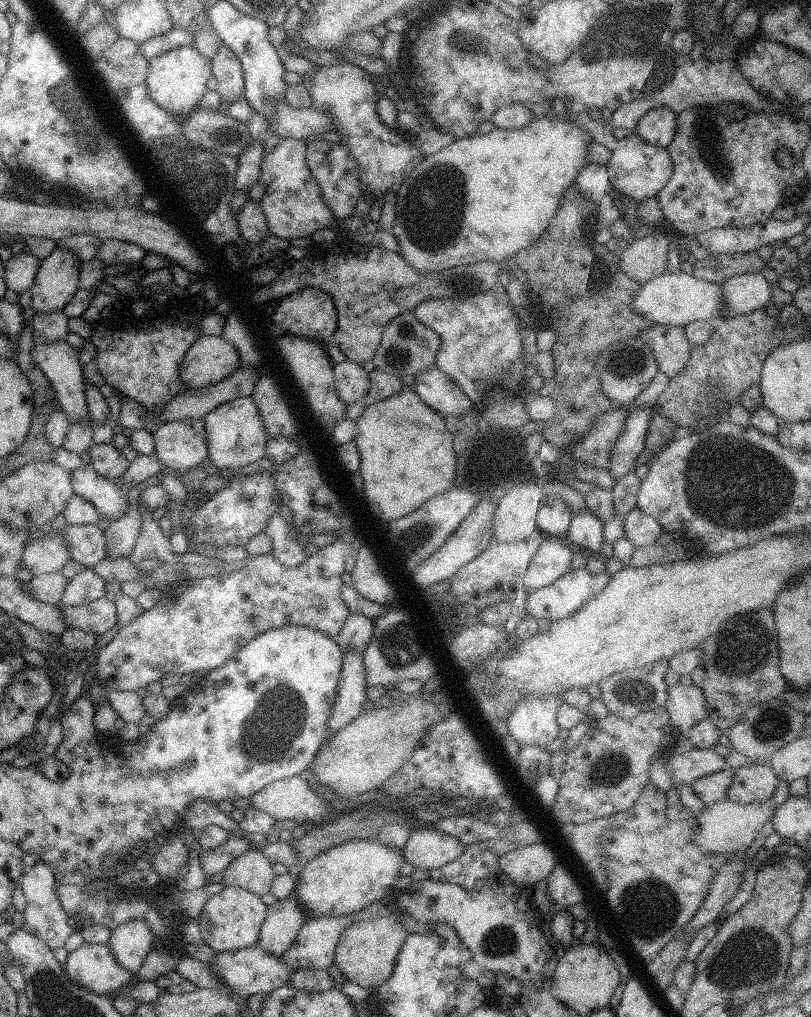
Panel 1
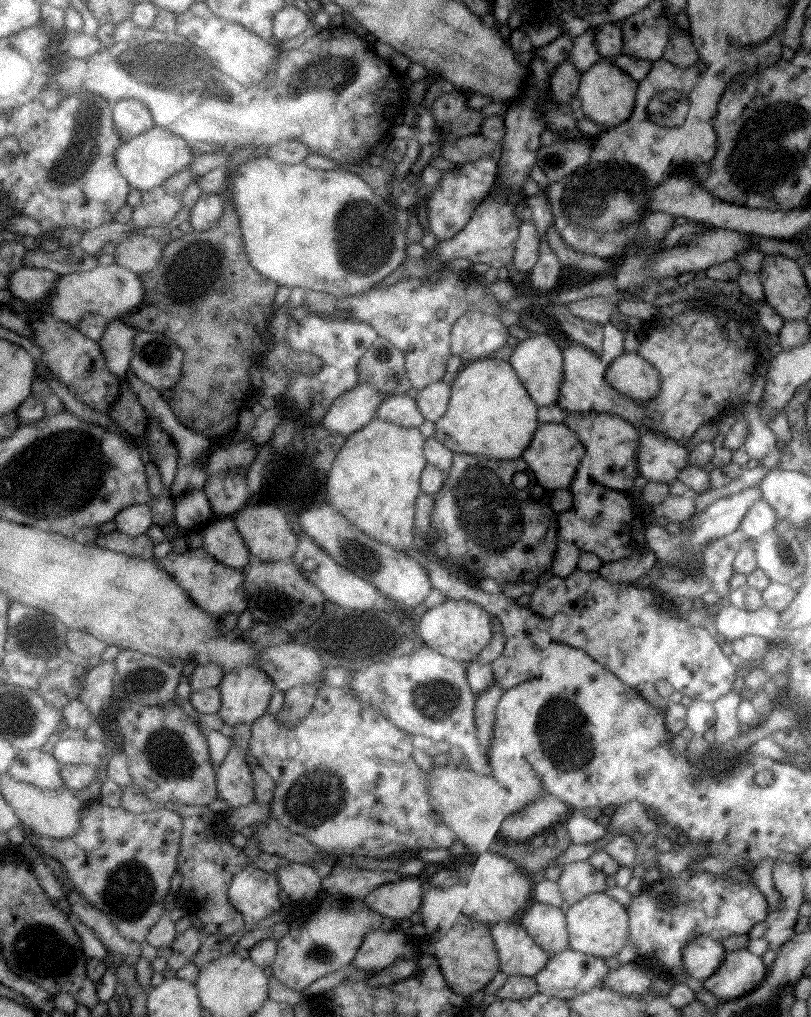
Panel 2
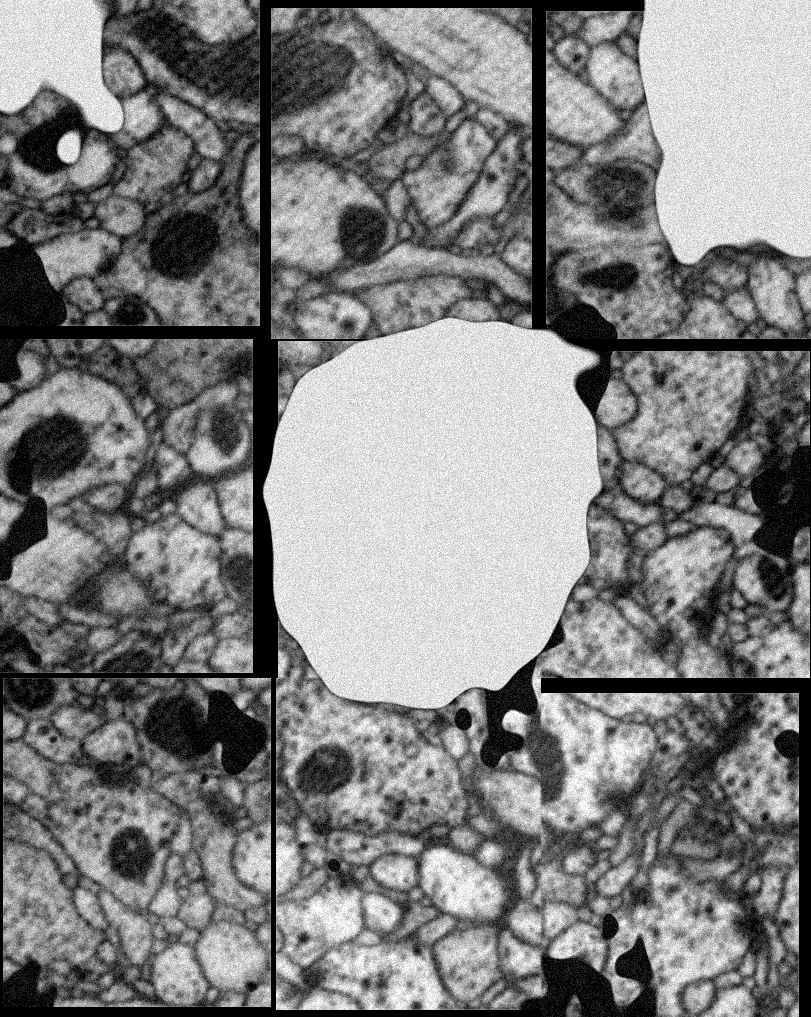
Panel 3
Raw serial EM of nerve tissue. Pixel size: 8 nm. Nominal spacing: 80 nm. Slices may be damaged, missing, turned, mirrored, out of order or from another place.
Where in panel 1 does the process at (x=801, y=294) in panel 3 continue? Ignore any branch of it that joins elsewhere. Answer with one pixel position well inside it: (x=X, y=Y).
(x=20, y=270)

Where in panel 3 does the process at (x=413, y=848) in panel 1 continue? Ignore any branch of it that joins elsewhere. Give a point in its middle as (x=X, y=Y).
(x=401, y=873)

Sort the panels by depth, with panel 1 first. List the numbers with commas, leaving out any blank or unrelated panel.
1, 2, 3

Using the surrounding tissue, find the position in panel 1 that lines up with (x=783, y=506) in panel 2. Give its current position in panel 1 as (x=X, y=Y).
(x=52, y=496)

